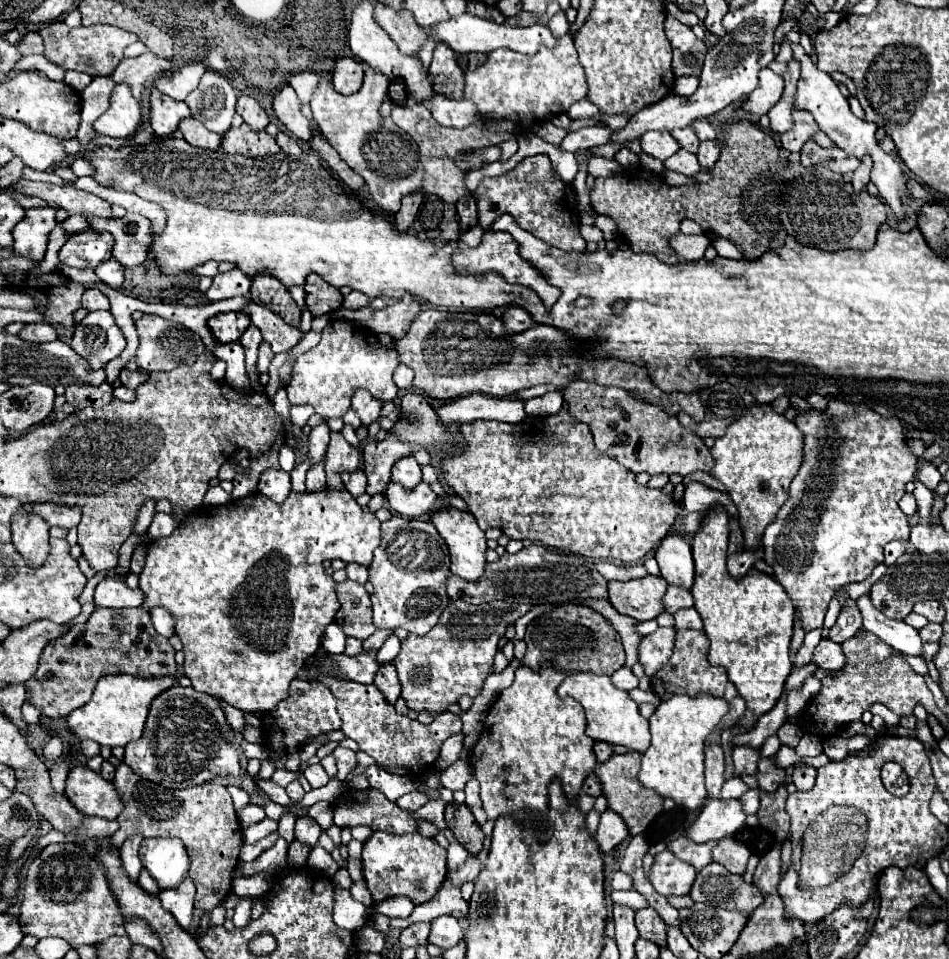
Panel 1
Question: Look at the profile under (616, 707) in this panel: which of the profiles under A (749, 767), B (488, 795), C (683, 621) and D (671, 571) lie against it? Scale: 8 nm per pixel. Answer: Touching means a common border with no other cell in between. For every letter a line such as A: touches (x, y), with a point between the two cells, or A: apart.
A: apart
B: touches (579, 703)
C: apart
D: apart

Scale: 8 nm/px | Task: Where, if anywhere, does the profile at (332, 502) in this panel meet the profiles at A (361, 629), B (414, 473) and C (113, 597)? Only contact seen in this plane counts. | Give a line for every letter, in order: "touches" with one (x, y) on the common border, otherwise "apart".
A: touches (338, 600)
B: apart
C: touches (142, 594)

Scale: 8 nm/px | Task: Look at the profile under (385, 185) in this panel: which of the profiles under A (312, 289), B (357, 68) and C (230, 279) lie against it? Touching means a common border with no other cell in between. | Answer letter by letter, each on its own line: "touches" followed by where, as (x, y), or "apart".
A: apart
B: touches (352, 93)
C: apart

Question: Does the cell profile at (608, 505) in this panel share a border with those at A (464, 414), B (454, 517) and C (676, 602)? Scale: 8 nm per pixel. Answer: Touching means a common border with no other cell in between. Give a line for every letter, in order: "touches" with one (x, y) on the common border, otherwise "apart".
A: touches (490, 418)
B: touches (476, 520)
C: apart

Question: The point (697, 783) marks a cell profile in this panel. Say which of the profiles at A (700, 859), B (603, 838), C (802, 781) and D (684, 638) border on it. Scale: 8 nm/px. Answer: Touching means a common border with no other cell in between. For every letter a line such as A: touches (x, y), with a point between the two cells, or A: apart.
A: apart
B: apart
C: apart
D: touches (693, 696)

